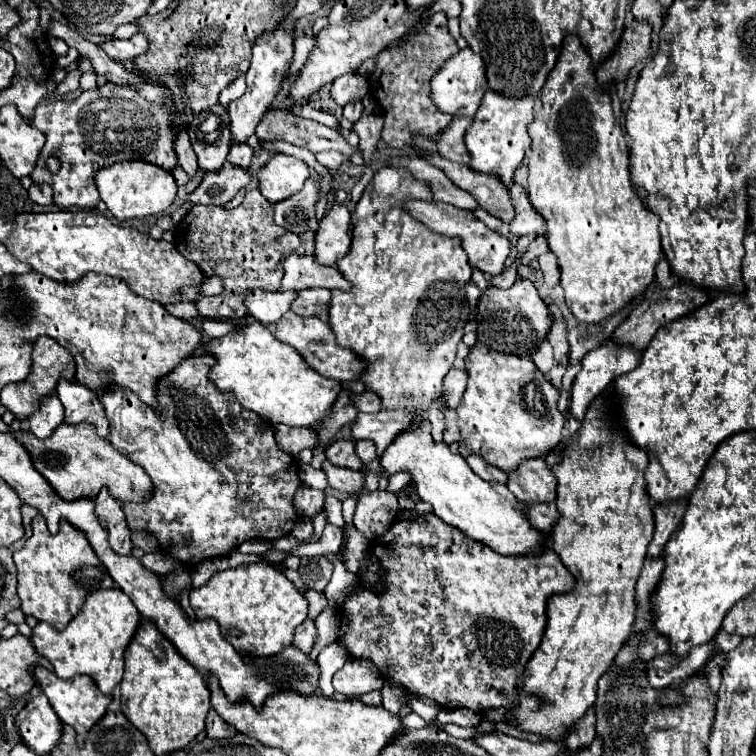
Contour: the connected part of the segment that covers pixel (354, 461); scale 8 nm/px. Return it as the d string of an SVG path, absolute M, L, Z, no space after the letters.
M342 439L342 441L332 441L330 447L326 449L326 459L332 465L338 467L350 467L350 469L362 469L362 461L354 453L354 441Z

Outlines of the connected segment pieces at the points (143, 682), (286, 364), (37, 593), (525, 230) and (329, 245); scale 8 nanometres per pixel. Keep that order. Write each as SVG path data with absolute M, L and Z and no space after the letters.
M142 621L138 625L138 635L136 639L132 639L132 643L128 643L124 657L126 657L126 671L120 683L122 713L136 729L140 729L146 735L156 755L170 755L176 749L184 749L190 741L196 739L200 731L204 731L204 721L210 711L210 691L202 675L176 651L176 647L168 639L164 639L164 635L160 635L160 631L152 621Z
M252 323L238 333L230 333L208 343L208 351L216 357L216 365L210 371L210 379L220 391L232 391L242 407L254 411L264 421L290 427L316 427L320 419L328 415L332 403L338 399L340 381L322 377L314 371L290 345L280 343L266 325Z
M42 515L34 517L32 537L14 553L14 563L18 567L18 597L22 601L22 611L34 615L38 621L50 623L58 631L74 619L88 593L114 587L112 577L96 557L86 535L70 523L60 523L60 531L50 535Z
M512 183L510 195L512 195L514 209L516 209L516 217L510 223L510 233L512 235L530 235L530 233L540 231L544 227L544 217L528 201L528 191L522 185Z
M334 205L316 231L316 261L320 265L336 265L350 249L350 211L346 205Z

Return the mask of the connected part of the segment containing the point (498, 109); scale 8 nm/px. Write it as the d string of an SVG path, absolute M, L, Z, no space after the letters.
M486 91L480 109L474 115L474 123L466 131L466 147L472 157L470 167L474 171L484 171L488 175L500 175L504 187L508 187L516 167L522 163L530 147L530 135L526 127L532 121L532 117L534 117L534 99L530 95L512 99L496 95L494 91Z

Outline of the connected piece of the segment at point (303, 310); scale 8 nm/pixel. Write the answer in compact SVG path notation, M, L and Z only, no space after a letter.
M304 289L298 293L296 303L292 303L292 311L302 317L326 315L330 309L330 291L328 289Z

